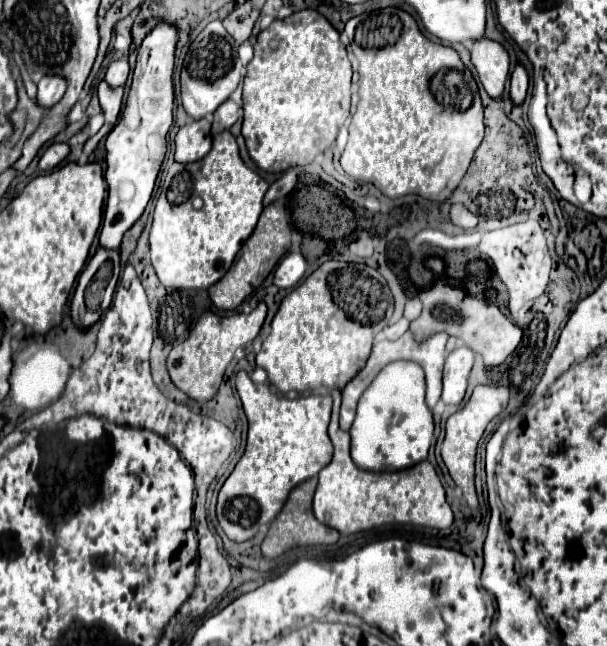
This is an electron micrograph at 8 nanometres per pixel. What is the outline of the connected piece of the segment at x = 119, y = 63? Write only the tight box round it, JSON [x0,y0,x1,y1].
[104,58,130,88]

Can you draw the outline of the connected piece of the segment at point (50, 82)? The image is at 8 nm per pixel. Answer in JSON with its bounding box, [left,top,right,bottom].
[36,76,66,108]

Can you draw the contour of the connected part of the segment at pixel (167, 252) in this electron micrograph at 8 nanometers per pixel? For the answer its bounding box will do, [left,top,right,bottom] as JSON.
[150,130,268,290]

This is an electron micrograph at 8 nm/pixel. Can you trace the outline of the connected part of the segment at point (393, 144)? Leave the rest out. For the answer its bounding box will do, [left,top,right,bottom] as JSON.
[340,8,484,202]

